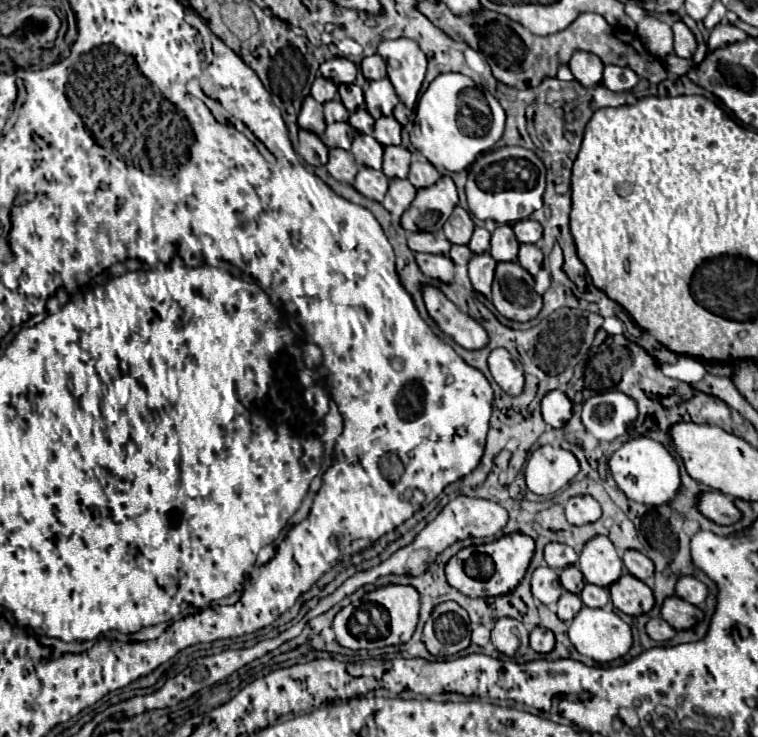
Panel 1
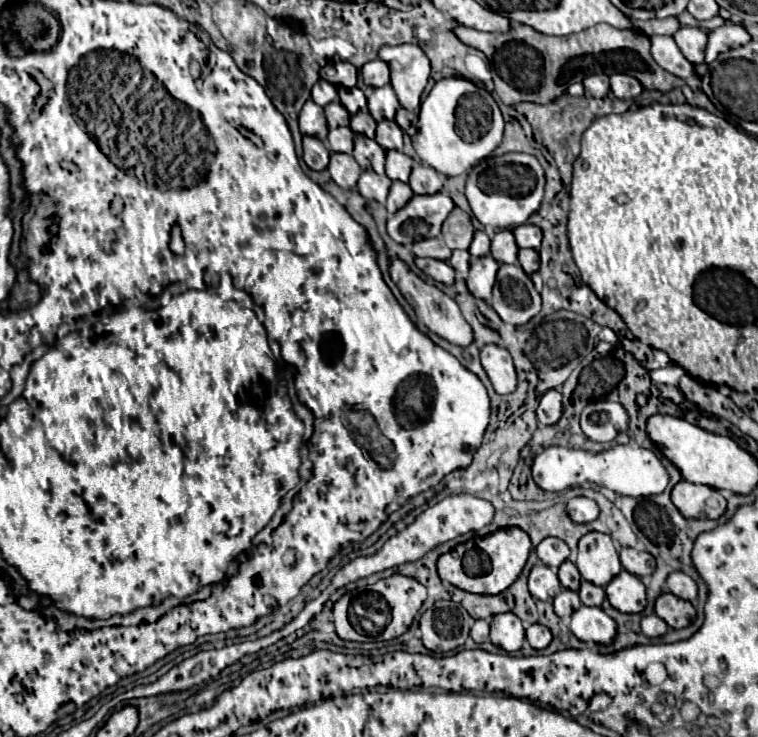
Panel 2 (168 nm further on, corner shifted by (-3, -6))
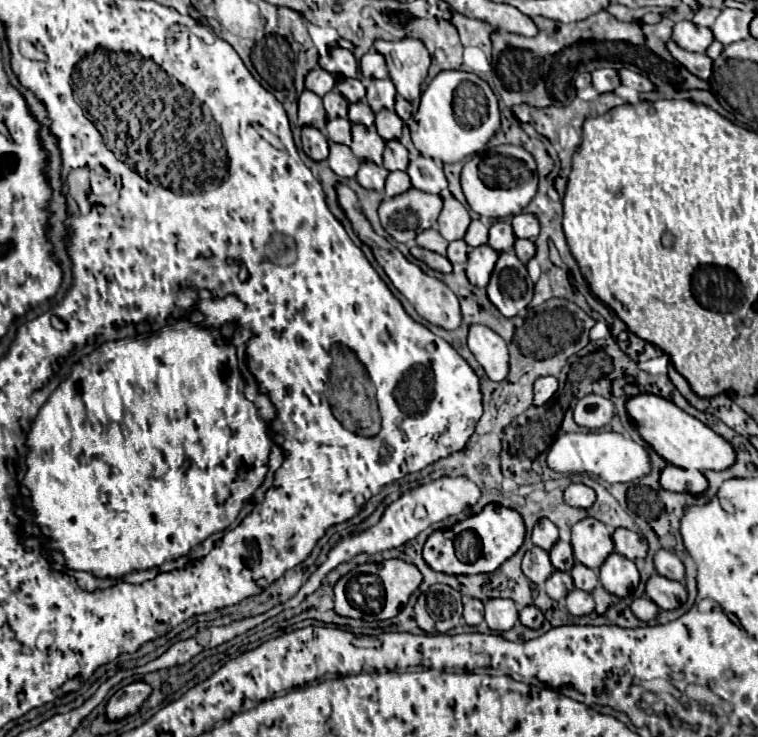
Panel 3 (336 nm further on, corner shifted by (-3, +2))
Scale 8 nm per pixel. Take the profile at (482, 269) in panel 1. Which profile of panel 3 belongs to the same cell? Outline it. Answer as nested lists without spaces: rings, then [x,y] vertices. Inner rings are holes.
[[[479,245],[475,249],[469,249],[467,279],[477,287],[487,287],[497,257],[499,253],[495,253],[495,249],[491,249],[489,245]]]

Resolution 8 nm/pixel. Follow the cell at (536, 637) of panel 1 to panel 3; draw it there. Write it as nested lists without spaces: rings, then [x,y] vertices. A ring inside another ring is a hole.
[[[529,605],[527,609],[523,609],[523,611],[519,613],[519,619],[521,619],[521,623],[523,623],[525,627],[529,627],[529,629],[541,629],[541,625],[543,625],[543,621],[545,621],[543,613],[541,613],[535,605]]]

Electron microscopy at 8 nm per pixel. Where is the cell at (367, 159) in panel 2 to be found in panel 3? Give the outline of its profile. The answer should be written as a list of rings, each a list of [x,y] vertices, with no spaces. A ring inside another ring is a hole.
[[[353,125],[351,133],[353,133],[351,151],[361,161],[373,161],[377,165],[383,165],[385,141],[379,137],[379,133],[373,131],[373,129],[367,129],[365,125]]]

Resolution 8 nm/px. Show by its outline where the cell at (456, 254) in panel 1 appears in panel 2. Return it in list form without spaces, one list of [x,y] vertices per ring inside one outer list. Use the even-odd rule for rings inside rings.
[[[453,251],[449,265],[457,271],[459,277],[465,277],[469,271],[469,251]]]

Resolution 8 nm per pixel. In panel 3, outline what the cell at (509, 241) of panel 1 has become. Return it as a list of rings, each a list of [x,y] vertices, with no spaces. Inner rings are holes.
[[[497,221],[489,229],[489,245],[497,253],[513,253],[515,233],[511,227],[511,221]]]

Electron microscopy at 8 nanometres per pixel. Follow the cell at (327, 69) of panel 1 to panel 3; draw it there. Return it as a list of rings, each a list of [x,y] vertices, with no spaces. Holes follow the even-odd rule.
[[[340,46],[331,48],[321,59],[319,59],[321,68],[329,73],[345,75],[345,77],[355,77],[357,75],[357,63],[355,56],[350,50]]]

